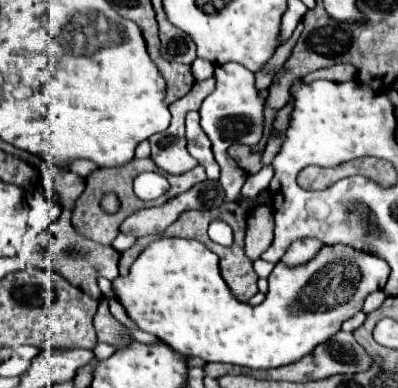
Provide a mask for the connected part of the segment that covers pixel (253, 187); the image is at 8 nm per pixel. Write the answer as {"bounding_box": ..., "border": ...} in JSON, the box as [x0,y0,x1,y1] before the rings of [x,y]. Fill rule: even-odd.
{"bounding_box":[242,166,274,200],"border":[[[264,166],[258,174],[248,176],[244,186],[242,186],[242,198],[244,200],[256,200],[258,194],[268,188],[272,176],[274,176],[274,168],[272,166]]]}

